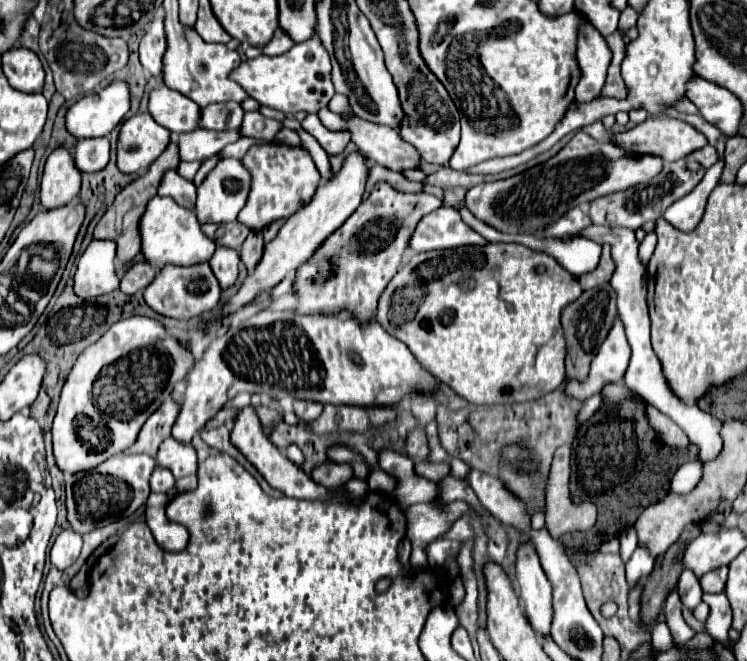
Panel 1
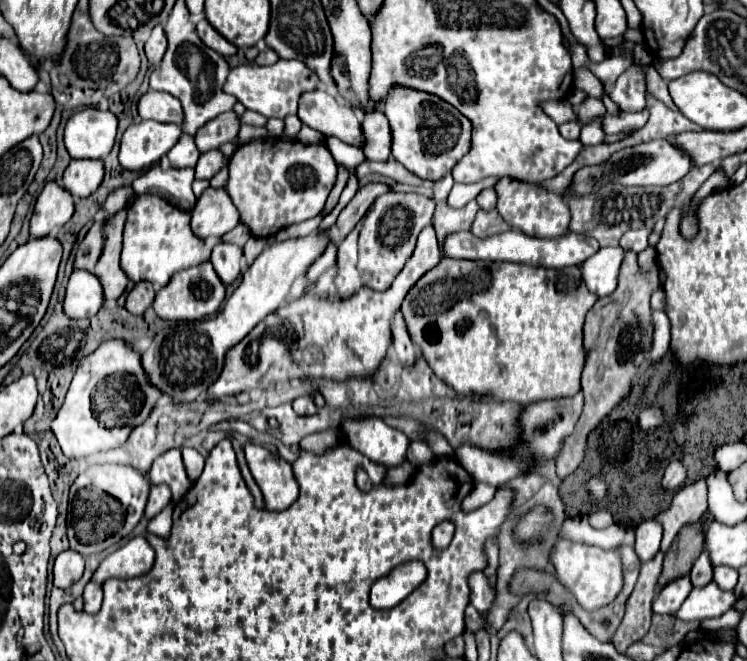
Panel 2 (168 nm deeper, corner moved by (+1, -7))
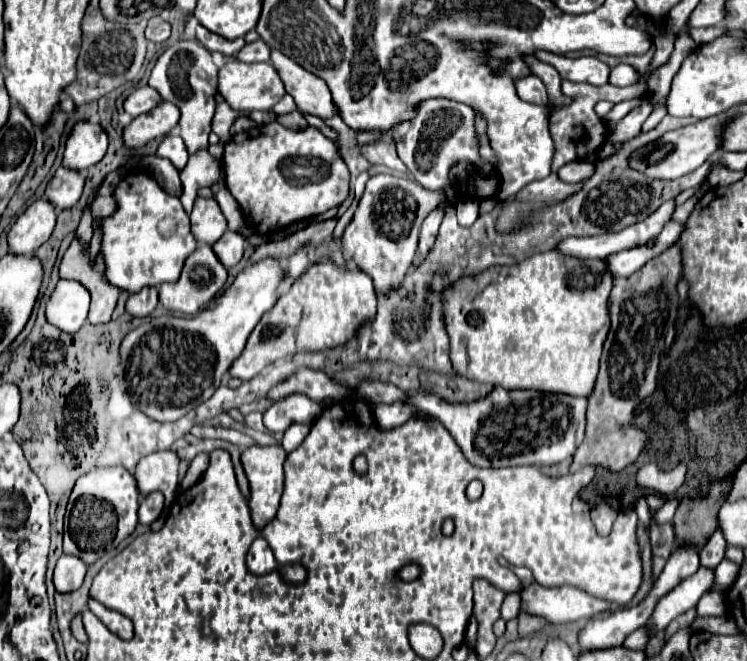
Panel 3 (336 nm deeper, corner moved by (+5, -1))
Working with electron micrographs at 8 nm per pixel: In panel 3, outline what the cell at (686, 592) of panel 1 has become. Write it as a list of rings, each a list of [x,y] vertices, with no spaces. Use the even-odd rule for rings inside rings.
[[[717,530],[701,548],[701,566],[715,568],[725,558],[725,548],[727,548],[727,542],[723,542],[723,532]]]

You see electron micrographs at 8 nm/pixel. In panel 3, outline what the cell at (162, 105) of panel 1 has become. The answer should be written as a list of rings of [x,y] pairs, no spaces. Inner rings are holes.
[[[141,86],[127,96],[127,100],[123,102],[123,108],[135,118],[135,116],[151,112],[159,102],[161,102],[161,96],[157,90],[153,90],[151,86]]]

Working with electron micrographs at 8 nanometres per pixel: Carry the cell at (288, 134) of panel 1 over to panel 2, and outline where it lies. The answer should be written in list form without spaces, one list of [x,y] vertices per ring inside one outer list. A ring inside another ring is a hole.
[[[287,116],[285,118],[285,132],[283,132],[283,138],[285,140],[297,140],[297,132],[301,130],[303,122],[297,118],[297,116]]]

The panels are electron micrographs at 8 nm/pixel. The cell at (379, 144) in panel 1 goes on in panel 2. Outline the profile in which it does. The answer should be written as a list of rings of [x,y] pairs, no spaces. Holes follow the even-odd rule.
[[[325,90],[303,94],[297,116],[303,124],[311,126],[323,136],[335,136],[345,144],[357,146],[361,150],[365,148],[361,120],[351,108],[337,104],[337,100]]]

